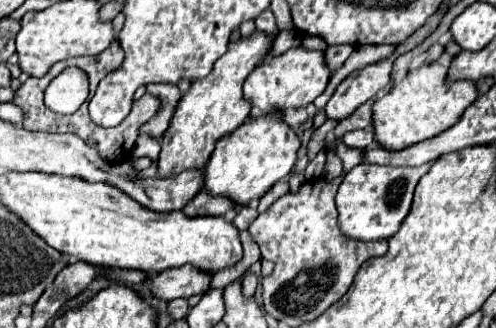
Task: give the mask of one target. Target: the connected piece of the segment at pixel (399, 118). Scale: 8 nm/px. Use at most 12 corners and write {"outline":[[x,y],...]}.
{"outline":[[437,62],[373,104],[375,136],[403,150],[451,128],[477,100]]}

